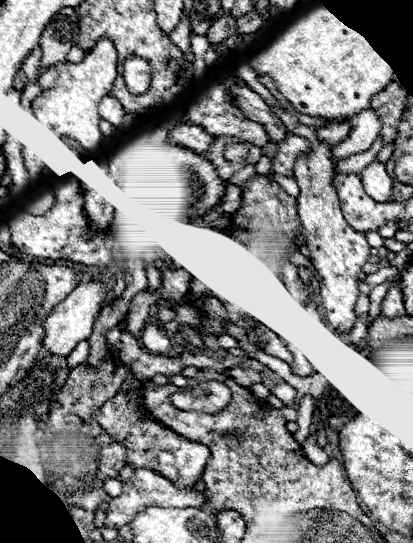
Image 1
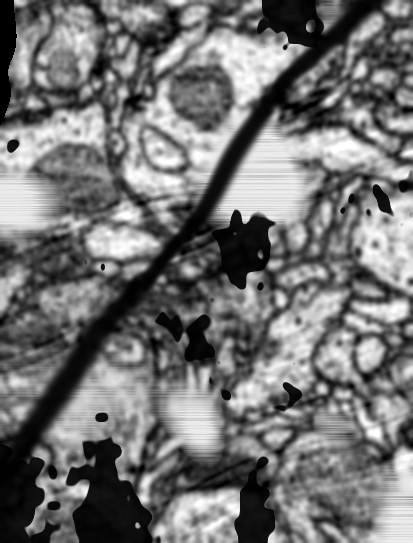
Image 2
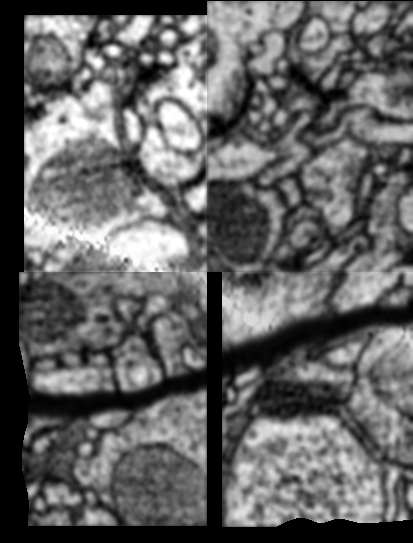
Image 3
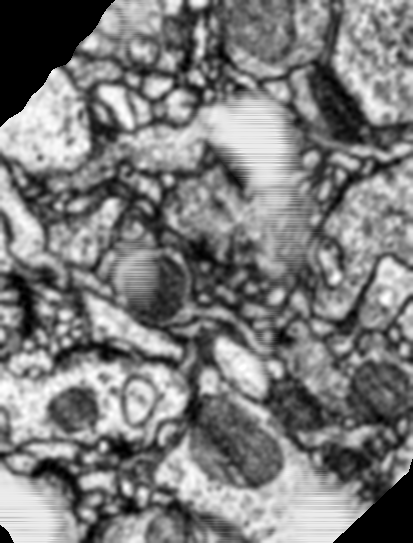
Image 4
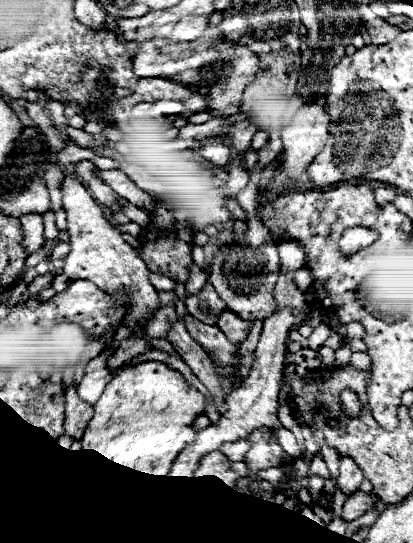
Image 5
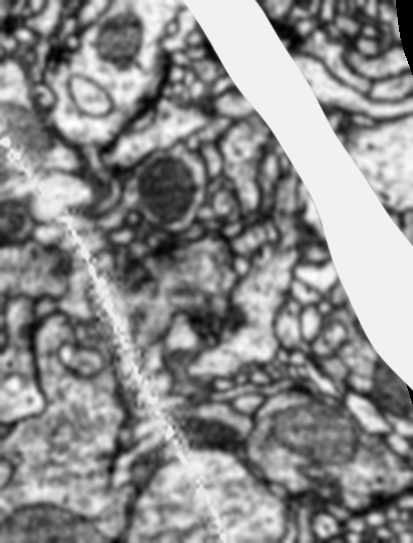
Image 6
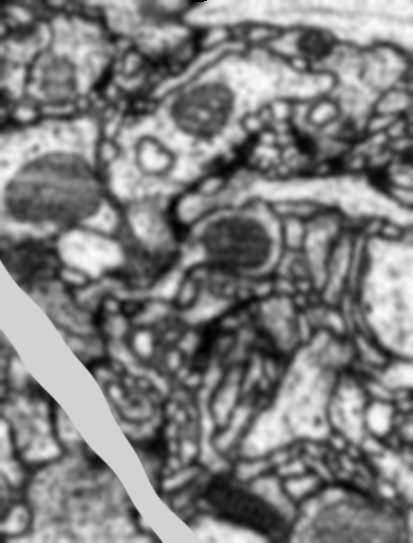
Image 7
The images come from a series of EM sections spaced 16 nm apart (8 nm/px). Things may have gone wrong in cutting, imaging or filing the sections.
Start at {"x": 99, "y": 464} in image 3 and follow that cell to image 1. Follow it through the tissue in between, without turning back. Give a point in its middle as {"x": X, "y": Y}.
{"x": 307, "y": 537}

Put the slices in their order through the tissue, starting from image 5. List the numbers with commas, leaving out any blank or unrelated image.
5, 7, 1, 2, 6, 4, 3

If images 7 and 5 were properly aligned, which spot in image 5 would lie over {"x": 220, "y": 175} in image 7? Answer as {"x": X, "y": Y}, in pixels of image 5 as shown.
{"x": 309, "y": 289}

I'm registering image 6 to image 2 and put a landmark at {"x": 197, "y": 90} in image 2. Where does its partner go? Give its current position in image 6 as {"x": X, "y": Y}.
{"x": 117, "y": 36}

